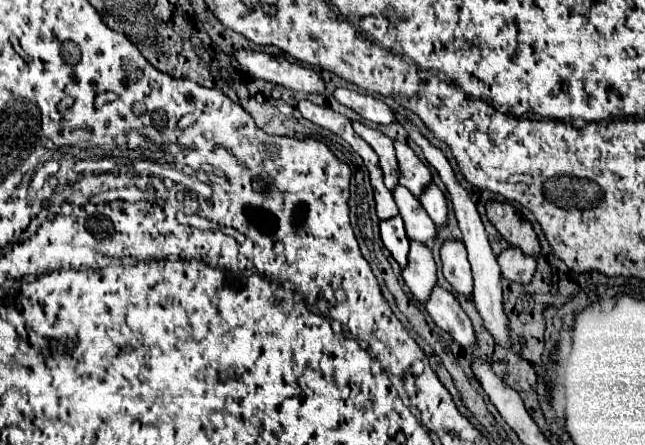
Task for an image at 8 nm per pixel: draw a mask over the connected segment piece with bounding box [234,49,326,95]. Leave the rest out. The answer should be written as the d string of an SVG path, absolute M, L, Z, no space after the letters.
M248 49L234 51L234 55L236 61L240 63L240 69L252 77L260 77L264 81L300 93L322 95L326 91L326 83L316 71L290 63L284 57L272 57L262 51L248 51Z

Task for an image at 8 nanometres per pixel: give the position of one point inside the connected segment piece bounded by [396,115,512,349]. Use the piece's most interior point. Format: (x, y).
(488, 299)

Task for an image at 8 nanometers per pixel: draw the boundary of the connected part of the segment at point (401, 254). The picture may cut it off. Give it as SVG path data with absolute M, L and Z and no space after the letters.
M400 217L380 221L380 237L386 249L396 259L396 263L404 269L408 265L408 249L410 249L410 241L404 233L404 221L400 221Z

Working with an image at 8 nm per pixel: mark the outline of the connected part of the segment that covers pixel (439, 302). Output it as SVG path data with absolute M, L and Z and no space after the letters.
M436 287L432 291L432 297L428 299L426 311L430 313L432 321L446 331L460 347L464 349L476 349L476 333L468 319L468 315L462 311L460 303L450 291L444 291L442 287Z

